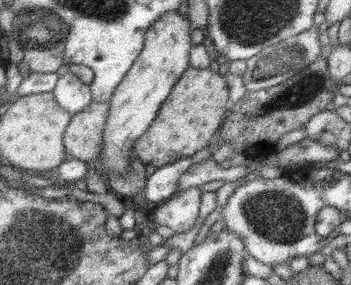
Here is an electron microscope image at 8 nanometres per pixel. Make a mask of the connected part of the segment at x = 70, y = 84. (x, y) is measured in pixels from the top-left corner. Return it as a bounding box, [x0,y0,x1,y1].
[51,70,92,117]

